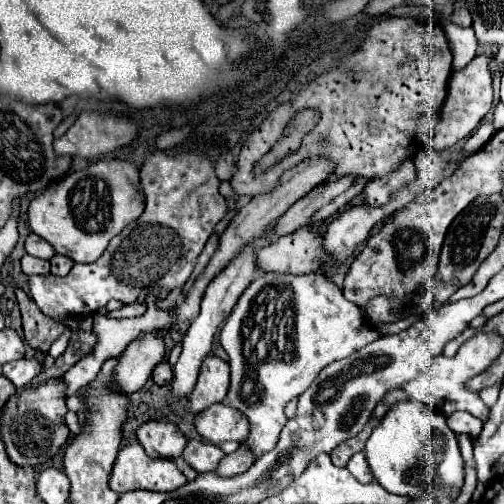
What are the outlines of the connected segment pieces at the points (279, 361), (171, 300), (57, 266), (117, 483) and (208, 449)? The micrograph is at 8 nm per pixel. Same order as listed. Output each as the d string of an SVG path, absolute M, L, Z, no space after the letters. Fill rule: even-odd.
M264 273L256 277L246 287L242 297L238 299L238 305L232 309L220 331L220 345L228 353L230 365L230 389L226 401L230 407L242 411L250 421L250 433L242 441L242 445L246 445L254 453L254 457L262 457L266 451L272 451L282 427L288 421L284 415L286 403L292 397L302 395L322 367L352 355L378 337L380 333L376 329L370 329L370 323L364 321L362 311L354 307L354 303L346 301L342 291L320 273L310 273L302 277Z
M178 287L173 289L169 295L164 299L164 301L156 301L156 305L158 307L162 307L162 309L170 309L172 306L176 305L178 300L182 300L184 298L182 288Z
M54 255L54 257L50 259L50 265L52 265L50 273L56 275L56 277L62 277L62 275L68 275L68 271L70 271L72 265L74 265L74 261L68 259L68 257L62 257L62 255Z
M140 443L122 447L110 473L110 489L116 493L132 489L176 491L184 483L186 477L178 471L174 461L150 459Z
M188 441L182 457L194 471L206 473L206 471L214 471L214 467L224 457L224 453L220 447L208 441Z

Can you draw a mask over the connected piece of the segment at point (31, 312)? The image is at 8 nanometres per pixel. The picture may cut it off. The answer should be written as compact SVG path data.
M14 289L14 295L18 299L20 311L22 311L22 325L24 325L24 337L28 345L38 345L40 351L48 351L52 341L64 333L66 325L56 323L54 319L46 317L42 311L38 311L36 303L20 289Z

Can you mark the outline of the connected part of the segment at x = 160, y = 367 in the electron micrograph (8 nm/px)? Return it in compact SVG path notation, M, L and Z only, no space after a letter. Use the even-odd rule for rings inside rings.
M158 363L154 373L152 373L152 379L156 385L166 385L172 381L172 369L168 363Z

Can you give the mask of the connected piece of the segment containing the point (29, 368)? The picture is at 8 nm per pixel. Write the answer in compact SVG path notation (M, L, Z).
M18 359L10 361L2 367L2 375L8 377L16 387L24 387L42 371L42 363L38 359Z

